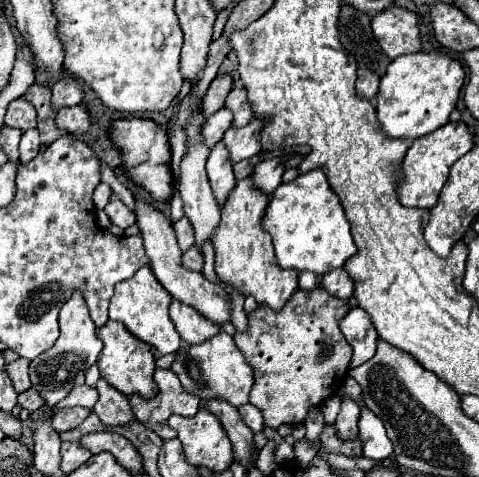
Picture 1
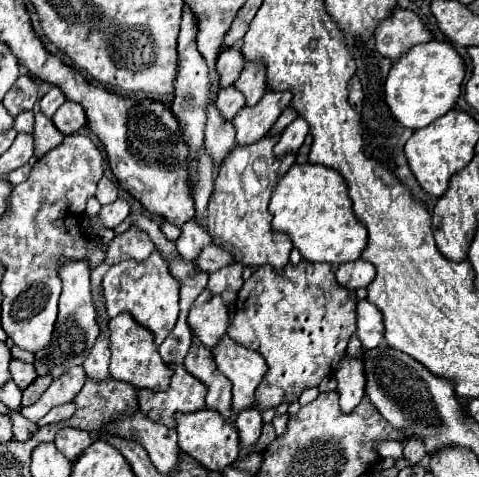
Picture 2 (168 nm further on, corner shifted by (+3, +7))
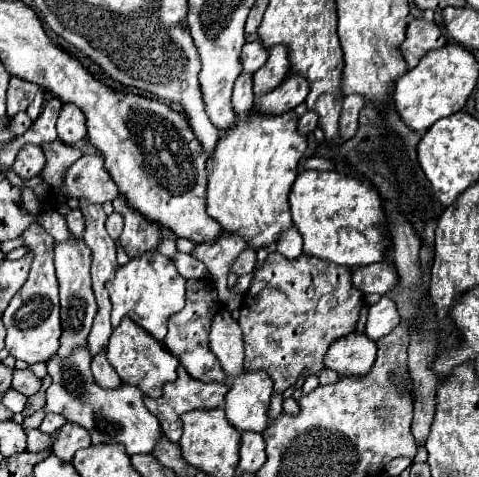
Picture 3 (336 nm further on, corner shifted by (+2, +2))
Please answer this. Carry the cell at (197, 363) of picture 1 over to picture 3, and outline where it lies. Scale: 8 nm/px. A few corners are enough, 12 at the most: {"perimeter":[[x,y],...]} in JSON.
{"perimeter":[[265,371],[235,377],[225,397],[239,431],[269,425],[273,381]]}

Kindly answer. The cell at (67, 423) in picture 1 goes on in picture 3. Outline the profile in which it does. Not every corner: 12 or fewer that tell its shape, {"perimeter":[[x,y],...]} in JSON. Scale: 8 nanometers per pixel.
{"perimeter":[[47,413],[39,425],[43,433],[51,435],[67,421],[65,417]]}

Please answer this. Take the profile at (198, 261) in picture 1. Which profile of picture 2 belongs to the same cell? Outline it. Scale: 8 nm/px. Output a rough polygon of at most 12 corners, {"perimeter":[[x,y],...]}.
{"perimeter":[[214,244],[202,248],[194,264],[214,272],[234,262],[232,256]]}

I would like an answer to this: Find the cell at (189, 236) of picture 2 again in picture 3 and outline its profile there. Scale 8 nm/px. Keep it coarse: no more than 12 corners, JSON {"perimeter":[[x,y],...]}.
{"perimeter":[[223,233],[201,243],[193,255],[207,265],[219,297],[229,311],[241,301],[227,301],[227,275],[237,255],[247,249],[243,237]]}

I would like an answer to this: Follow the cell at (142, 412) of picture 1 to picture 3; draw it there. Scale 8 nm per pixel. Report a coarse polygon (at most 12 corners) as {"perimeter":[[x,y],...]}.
{"perimeter":[[181,365],[159,399],[145,407],[169,441],[181,437],[181,415],[219,407],[229,383],[203,383]]}

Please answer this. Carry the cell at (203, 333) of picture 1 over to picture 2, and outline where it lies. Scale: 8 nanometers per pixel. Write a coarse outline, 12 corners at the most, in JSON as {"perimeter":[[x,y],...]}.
{"perimeter":[[204,290],[192,304],[188,326],[214,348],[230,324],[222,298]]}

